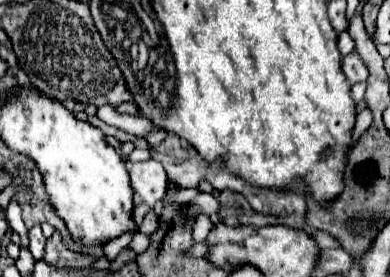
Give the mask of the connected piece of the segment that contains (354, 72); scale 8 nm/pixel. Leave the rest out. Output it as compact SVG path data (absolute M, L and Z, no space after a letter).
M354 52L342 58L342 72L344 72L344 76L348 78L350 84L366 82L366 78L368 78L368 70L366 70L364 62L362 62L360 56L354 54Z

